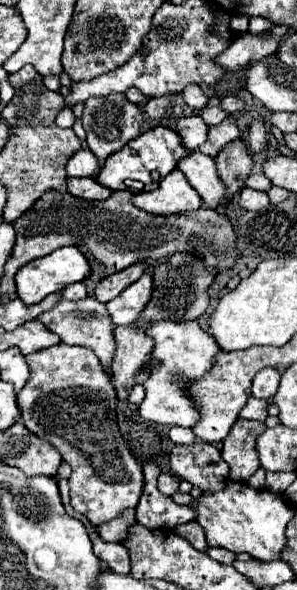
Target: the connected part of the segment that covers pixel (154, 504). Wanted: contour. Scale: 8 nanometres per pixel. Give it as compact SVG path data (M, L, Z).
M146 464L144 466L144 492L136 506L138 522L150 530L172 530L178 524L196 520L198 510L194 510L194 502L202 496L199 488L193 487L190 496L192 502L186 506L178 506L172 502L172 498L160 494L157 488L157 479L160 475L159 466Z

